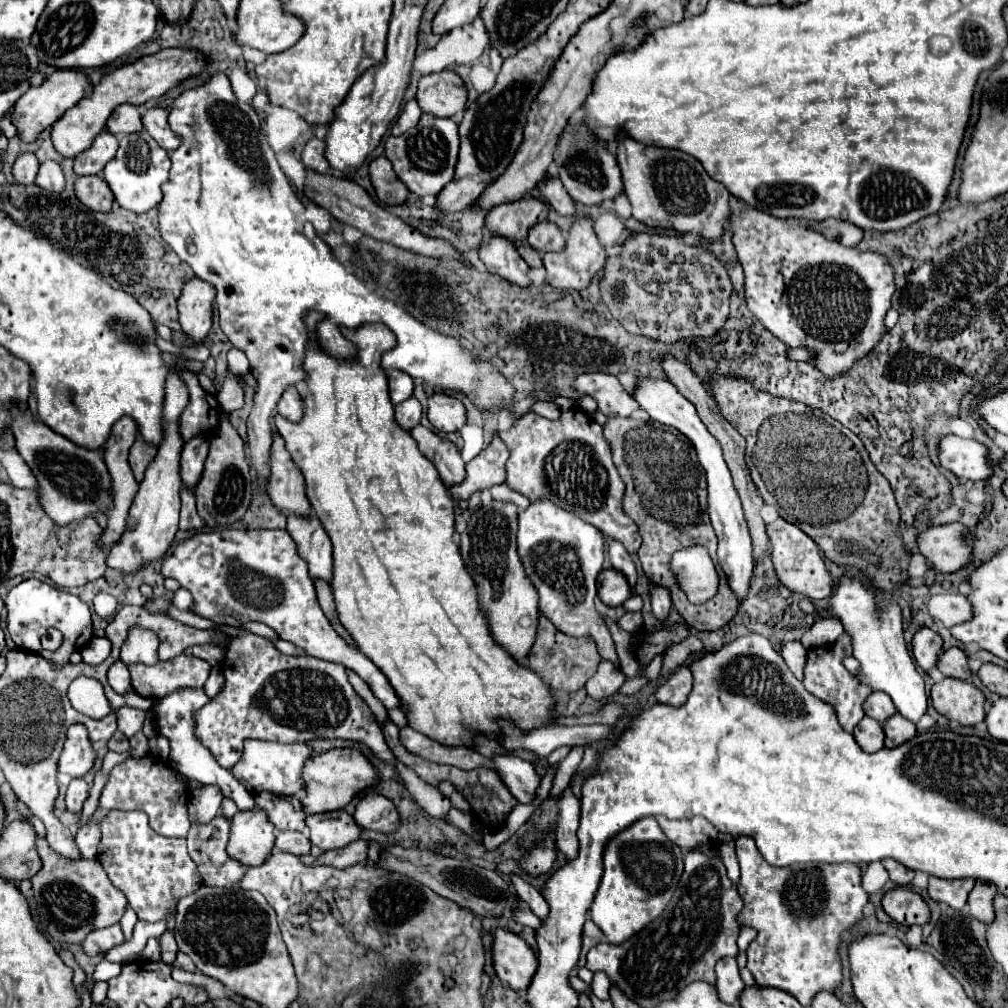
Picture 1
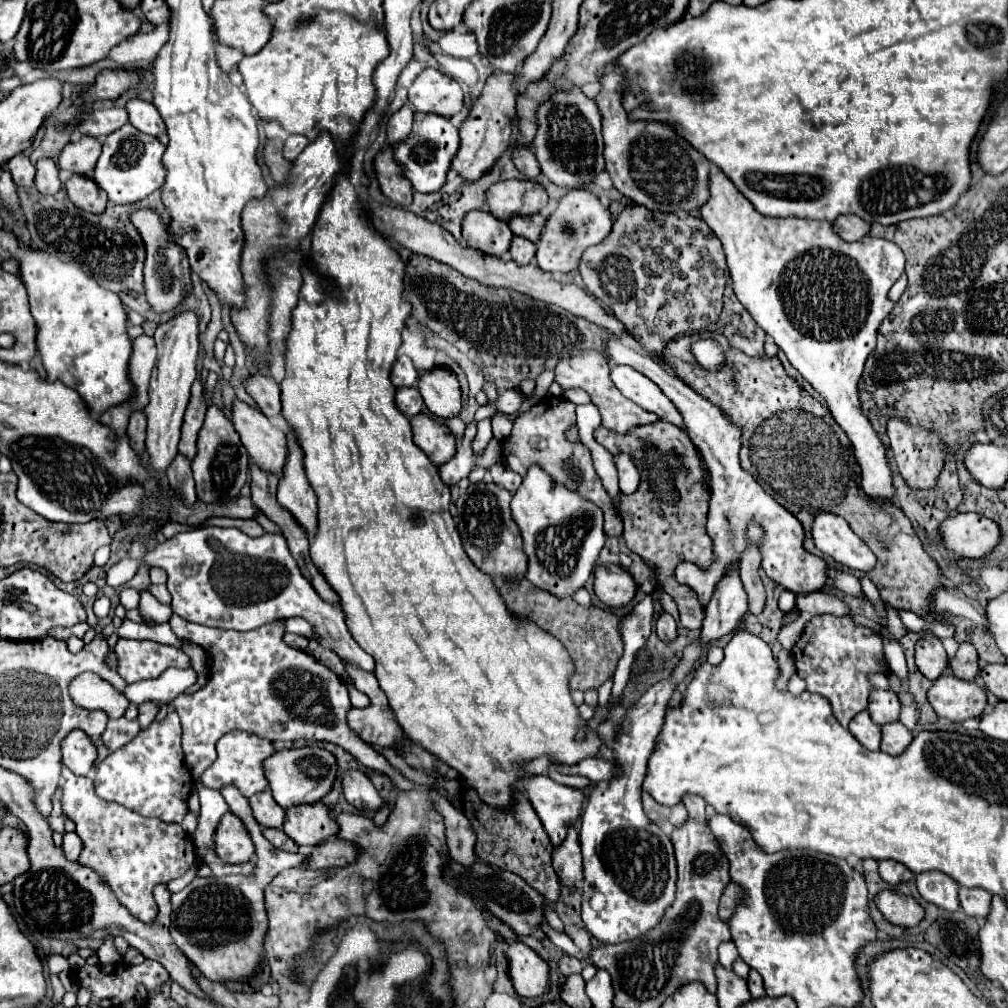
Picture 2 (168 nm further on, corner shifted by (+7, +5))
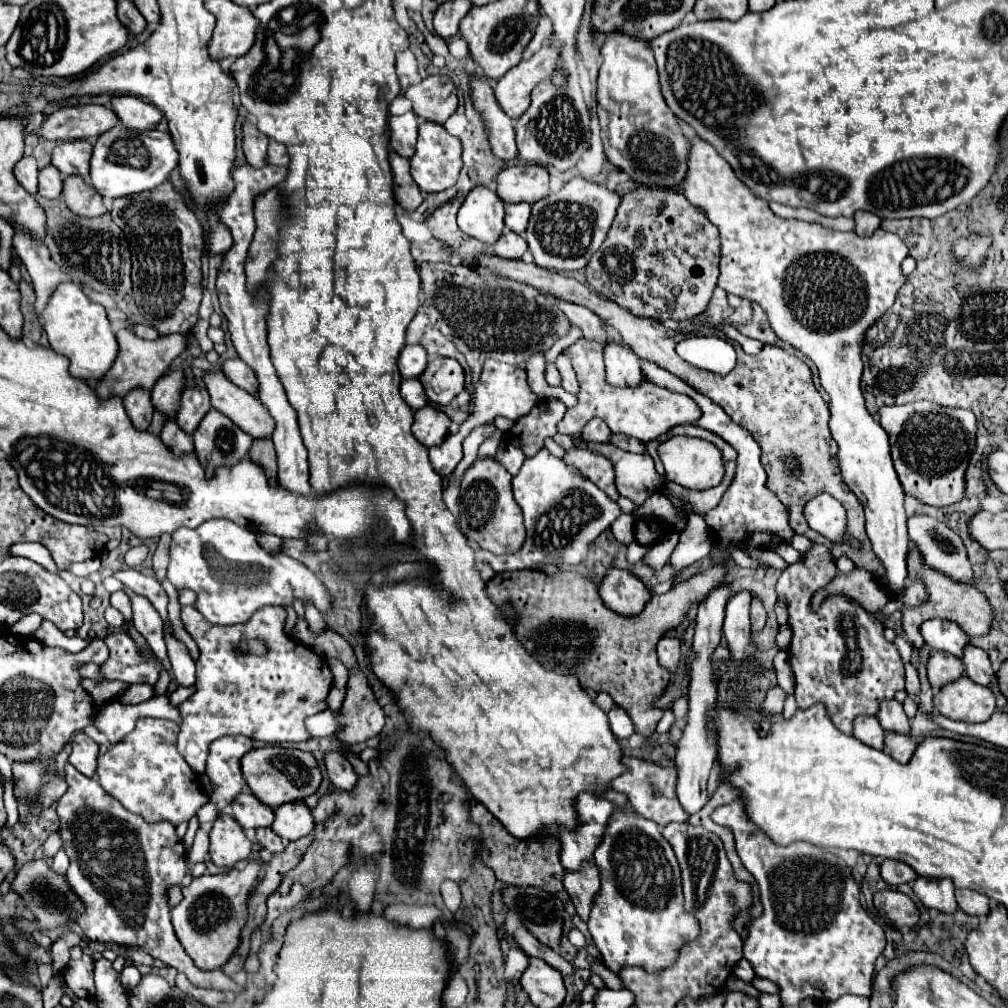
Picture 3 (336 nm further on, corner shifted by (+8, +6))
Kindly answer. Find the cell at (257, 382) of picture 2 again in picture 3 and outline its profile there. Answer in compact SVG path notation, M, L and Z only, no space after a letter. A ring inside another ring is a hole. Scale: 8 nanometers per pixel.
M228 359L228 361L224 361L222 363L222 371L240 389L244 389L244 391L248 391L252 395L258 393L258 379L256 379L254 371L242 359Z

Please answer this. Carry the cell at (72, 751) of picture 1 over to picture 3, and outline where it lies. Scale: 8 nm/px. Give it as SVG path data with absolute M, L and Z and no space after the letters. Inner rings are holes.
M78 731L72 737L70 763L86 777L94 777L96 775L96 757L98 757L98 743L94 739L90 739L84 731Z

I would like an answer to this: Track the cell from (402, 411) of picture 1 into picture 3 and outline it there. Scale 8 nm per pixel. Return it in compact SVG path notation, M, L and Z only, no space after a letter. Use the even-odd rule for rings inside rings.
M404 379L400 385L400 395L404 397L404 401L416 411L424 405L428 405L428 397L424 393L424 387L420 383L420 379Z

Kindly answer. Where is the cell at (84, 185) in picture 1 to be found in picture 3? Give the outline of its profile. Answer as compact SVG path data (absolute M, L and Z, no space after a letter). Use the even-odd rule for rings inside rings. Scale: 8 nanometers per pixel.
M76 175L64 177L62 197L68 209L80 217L100 217L106 213L102 195L82 177L76 177Z

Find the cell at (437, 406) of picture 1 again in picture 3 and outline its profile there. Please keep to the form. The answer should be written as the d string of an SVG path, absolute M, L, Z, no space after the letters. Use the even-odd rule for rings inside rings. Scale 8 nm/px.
M434 357L420 381L434 405L448 405L464 389L464 369L456 359Z

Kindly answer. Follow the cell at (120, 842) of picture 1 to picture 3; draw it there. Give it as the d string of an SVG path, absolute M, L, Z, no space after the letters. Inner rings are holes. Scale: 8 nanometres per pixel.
M66 763L64 771L66 771L66 781L68 781L68 791L56 803L56 813L60 819L58 833L64 841L62 849L70 857L70 867L66 871L68 885L72 887L76 897L84 901L84 915L80 919L76 919L84 937L94 943L116 943L116 945L124 945L124 947L140 947L154 959L160 959L166 965L184 973L198 987L232 991L232 993L242 991L242 987L234 985L232 979L222 973L222 969L200 971L194 965L194 961L188 957L188 953L182 949L180 941L176 939L176 933L170 923L168 887L180 885L182 879L186 877L186 859L182 859L184 845L176 837L174 825L146 823L140 815L128 813L118 799L114 799L100 787L100 783L96 779L82 775L70 763Z

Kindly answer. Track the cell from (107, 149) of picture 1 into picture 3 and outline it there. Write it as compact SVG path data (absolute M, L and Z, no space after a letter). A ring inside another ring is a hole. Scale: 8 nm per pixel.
M66 141L54 149L52 165L62 171L62 175L80 175L82 179L88 179L90 157L90 141Z

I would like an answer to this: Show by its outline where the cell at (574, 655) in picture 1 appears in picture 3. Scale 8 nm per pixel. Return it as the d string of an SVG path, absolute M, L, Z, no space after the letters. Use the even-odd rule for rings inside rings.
M712 565L704 573L676 583L668 593L654 595L636 617L622 617L610 611L600 599L596 585L576 571L560 575L532 569L496 573L486 583L486 591L496 605L510 603L516 607L516 619L512 621L514 635L544 669L576 675L582 689L606 691L630 715L638 733L650 737L662 713L646 711L664 695L670 681L670 673L658 663L656 643L688 617L694 603L702 603L716 587L722 587L726 583L724 577L726 567Z

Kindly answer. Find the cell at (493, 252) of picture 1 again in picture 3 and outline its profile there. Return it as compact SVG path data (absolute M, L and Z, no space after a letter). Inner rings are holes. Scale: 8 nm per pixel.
M474 187L460 211L458 225L464 233L488 245L496 243L504 229L504 201L500 201L494 187Z

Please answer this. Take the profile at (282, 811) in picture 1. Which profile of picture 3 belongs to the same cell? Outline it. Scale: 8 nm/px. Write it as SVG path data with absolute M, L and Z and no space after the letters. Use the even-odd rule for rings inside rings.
M250 789L240 791L236 799L230 803L232 817L240 823L242 829L258 829L258 827L270 827L274 821L274 811L260 803Z

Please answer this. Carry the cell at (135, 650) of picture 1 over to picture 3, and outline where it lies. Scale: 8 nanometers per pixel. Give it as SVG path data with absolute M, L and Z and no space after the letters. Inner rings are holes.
M116 591L112 593L112 605L124 615L126 621L132 619L132 605L130 605L130 597L124 591Z

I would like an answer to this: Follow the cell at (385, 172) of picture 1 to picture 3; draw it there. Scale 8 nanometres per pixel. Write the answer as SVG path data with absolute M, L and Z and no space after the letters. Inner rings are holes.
M390 151L390 167L394 171L394 191L396 191L396 201L406 209L406 211L416 211L422 203L422 193L414 179L410 177L410 161L396 155Z

